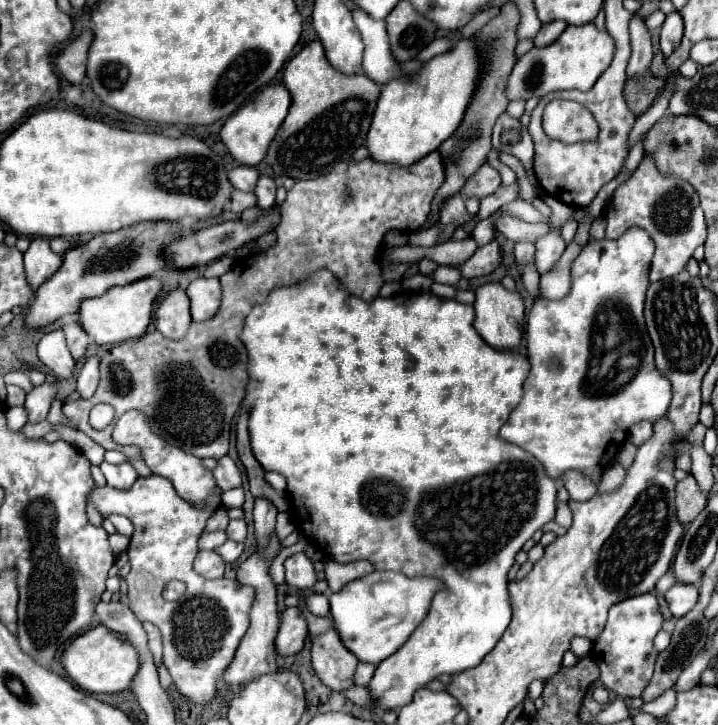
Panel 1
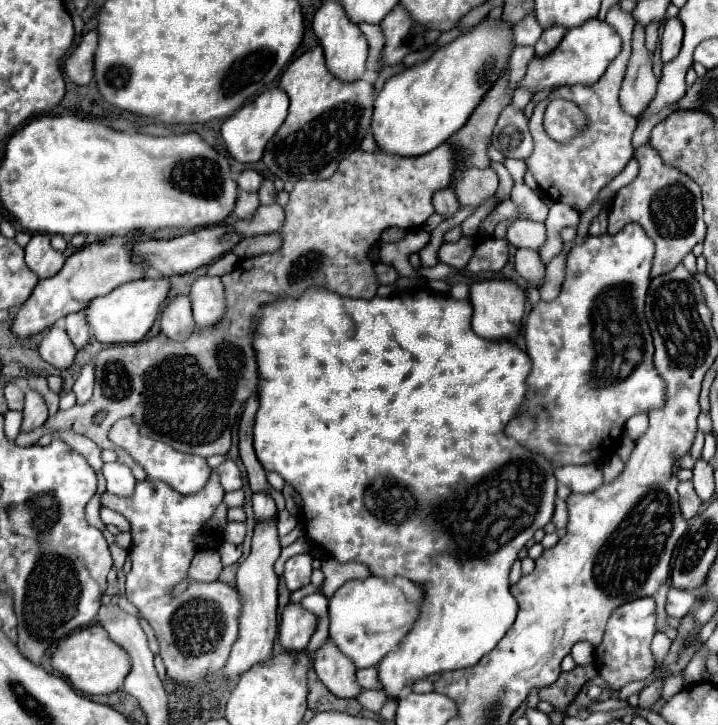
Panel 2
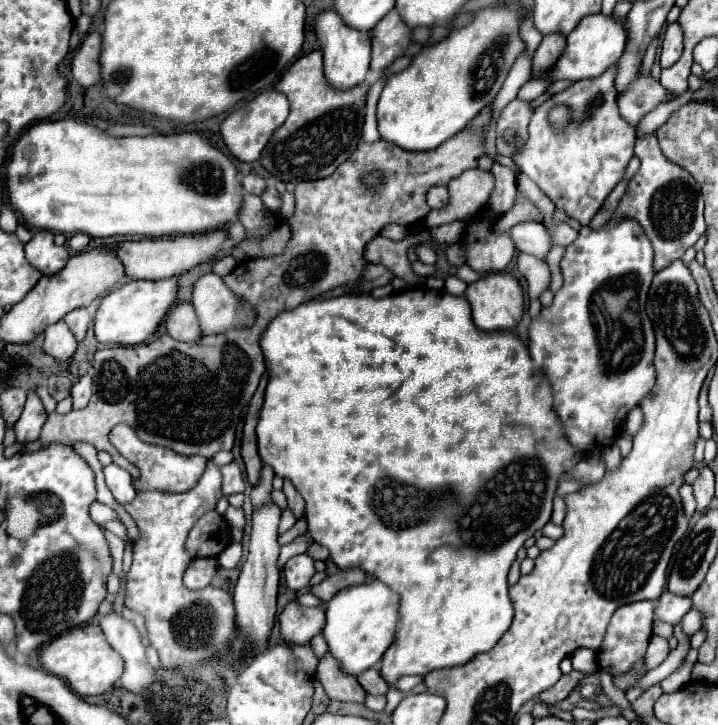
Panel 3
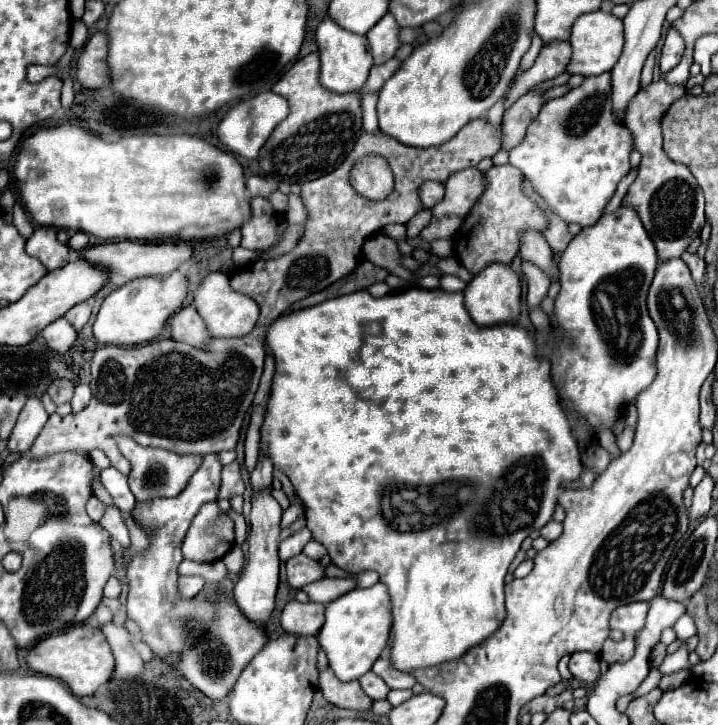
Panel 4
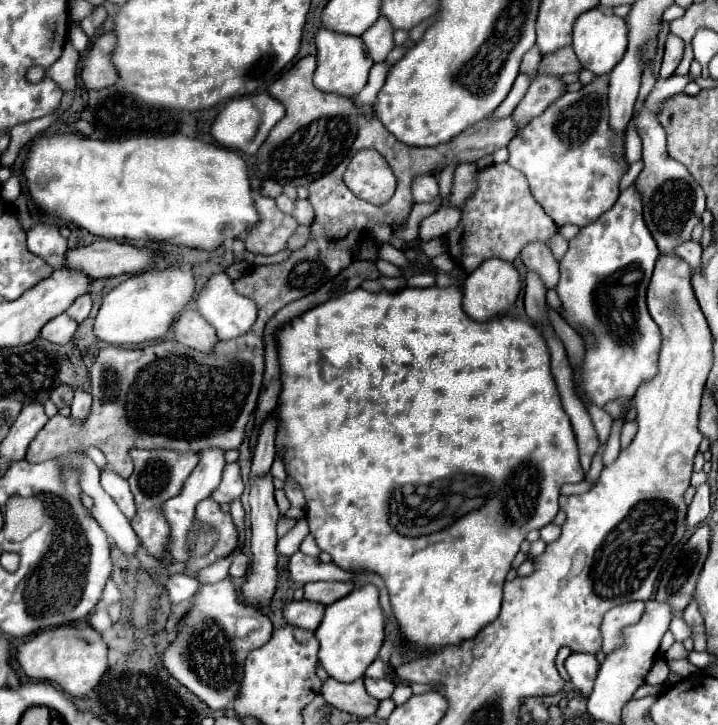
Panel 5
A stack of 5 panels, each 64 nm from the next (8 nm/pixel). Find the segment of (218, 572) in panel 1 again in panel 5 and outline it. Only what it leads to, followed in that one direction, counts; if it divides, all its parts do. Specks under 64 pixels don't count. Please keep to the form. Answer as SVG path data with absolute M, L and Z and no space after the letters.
M172 574L168 580L166 580L166 592L168 592L168 598L170 598L170 604L180 604L180 602L186 602L194 596L194 592L198 590L198 582L194 578L188 578L184 574Z

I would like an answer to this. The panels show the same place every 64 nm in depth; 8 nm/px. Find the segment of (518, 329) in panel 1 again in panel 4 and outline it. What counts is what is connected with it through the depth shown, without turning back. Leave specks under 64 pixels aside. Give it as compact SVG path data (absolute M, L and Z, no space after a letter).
M500 262L488 264L484 270L474 274L464 290L464 306L470 312L472 320L480 326L492 326L498 322L514 322L520 312L520 278L518 274Z

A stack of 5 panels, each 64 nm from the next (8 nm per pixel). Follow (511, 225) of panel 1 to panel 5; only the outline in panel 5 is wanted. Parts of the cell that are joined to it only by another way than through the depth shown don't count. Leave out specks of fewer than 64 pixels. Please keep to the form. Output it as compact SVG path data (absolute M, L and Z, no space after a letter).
M530 244L530 246L526 246L522 250L520 258L522 258L522 262L524 262L524 266L528 270L536 272L540 276L540 280L544 280L544 286L548 290L556 288L560 272L558 272L558 262L554 260L554 256L552 256L548 246L544 246L544 244Z

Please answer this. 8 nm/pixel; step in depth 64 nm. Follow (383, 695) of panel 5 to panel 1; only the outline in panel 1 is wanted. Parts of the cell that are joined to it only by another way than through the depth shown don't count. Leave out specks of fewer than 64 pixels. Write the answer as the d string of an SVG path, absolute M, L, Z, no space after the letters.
M358 664L356 668L356 674L354 674L354 684L358 686L368 686L372 676L376 672L376 666L374 664Z

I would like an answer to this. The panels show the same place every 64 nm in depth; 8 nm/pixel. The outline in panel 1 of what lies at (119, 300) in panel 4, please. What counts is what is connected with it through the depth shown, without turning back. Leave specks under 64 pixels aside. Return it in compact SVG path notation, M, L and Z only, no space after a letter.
M152 276L144 278L144 280L136 280L126 286L110 288L100 298L84 300L84 304L78 312L80 324L94 338L96 344L120 344L124 340L140 338L146 332L148 324L152 322L156 300L158 300L160 292L162 292L162 282Z

